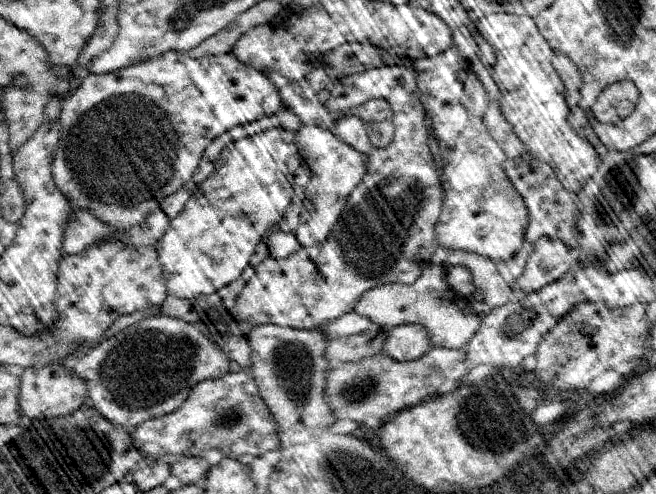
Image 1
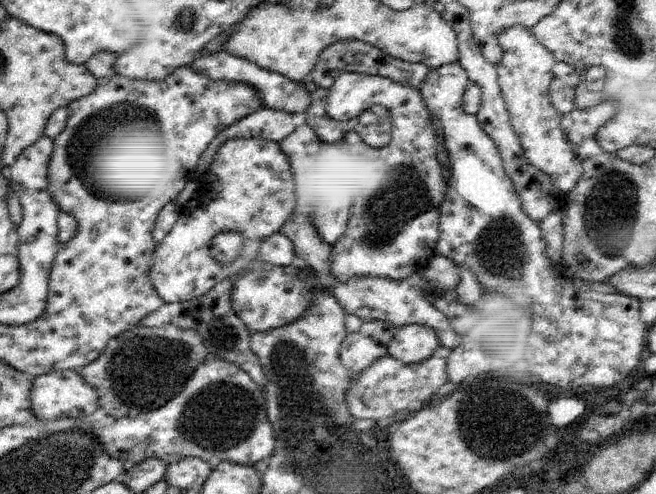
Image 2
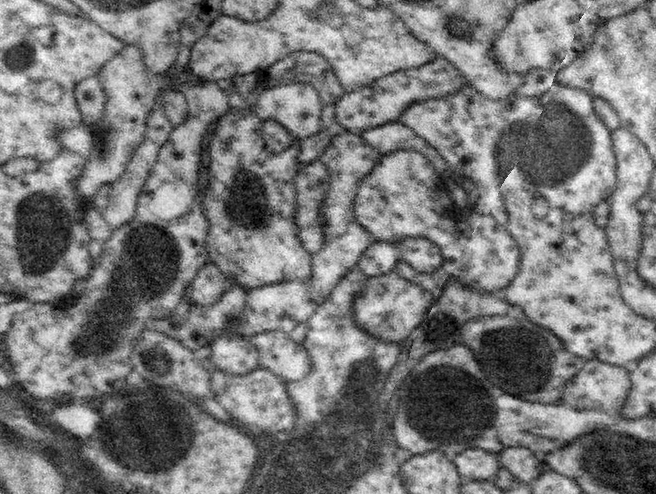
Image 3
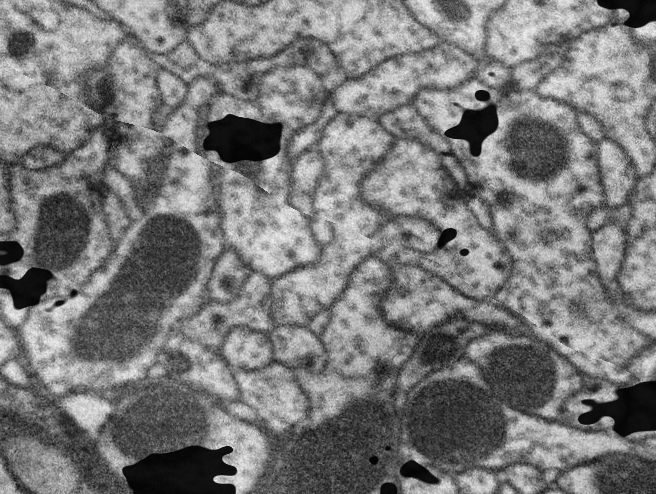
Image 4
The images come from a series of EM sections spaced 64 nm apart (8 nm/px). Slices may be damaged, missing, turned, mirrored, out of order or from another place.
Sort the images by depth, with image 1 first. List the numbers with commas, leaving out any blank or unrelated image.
1, 2, 3, 4

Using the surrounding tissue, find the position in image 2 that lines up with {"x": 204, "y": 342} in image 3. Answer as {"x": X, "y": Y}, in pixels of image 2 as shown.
{"x": 444, "y": 330}

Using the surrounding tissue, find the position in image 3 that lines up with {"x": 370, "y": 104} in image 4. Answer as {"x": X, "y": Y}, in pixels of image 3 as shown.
{"x": 371, "y": 120}

